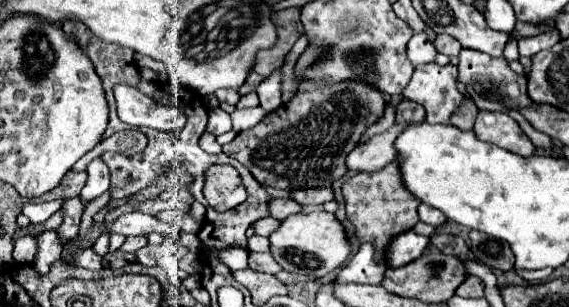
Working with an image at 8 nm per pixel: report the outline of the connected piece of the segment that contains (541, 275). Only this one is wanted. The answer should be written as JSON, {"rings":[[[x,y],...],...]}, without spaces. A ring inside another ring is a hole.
{"rings":[[[545,267],[545,269],[537,269],[537,271],[527,271],[527,269],[521,269],[521,271],[517,271],[525,281],[545,281],[551,273],[553,273],[553,269],[551,267]]]}

